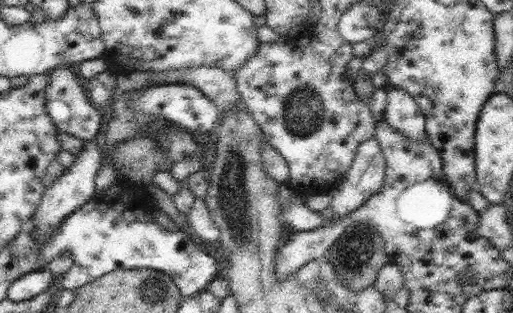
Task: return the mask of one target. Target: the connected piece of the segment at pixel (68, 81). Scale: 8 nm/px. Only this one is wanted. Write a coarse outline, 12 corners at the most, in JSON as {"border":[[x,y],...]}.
{"border":[[62,65],[48,74],[46,112],[55,127],[96,139],[106,109],[92,105]]}

